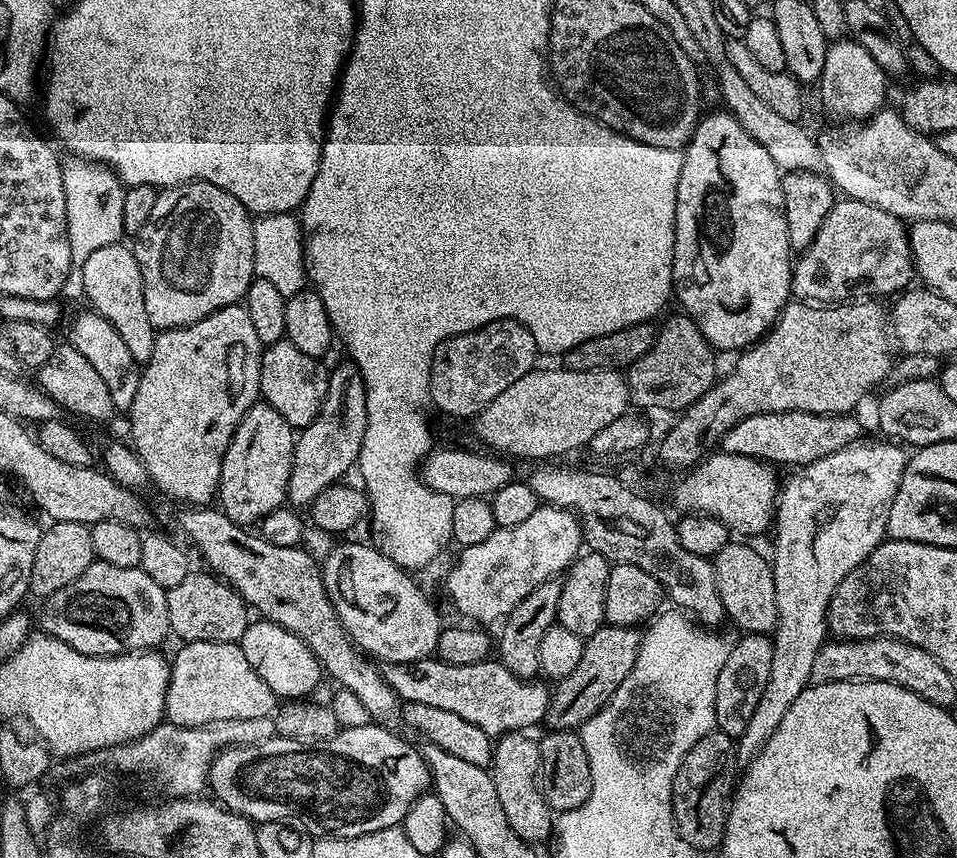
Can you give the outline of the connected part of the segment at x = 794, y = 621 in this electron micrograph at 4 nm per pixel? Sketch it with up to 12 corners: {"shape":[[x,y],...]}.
{"shape":[[857,442],[779,493],[770,678],[737,765],[809,687],[842,578],[888,536],[908,456]]}

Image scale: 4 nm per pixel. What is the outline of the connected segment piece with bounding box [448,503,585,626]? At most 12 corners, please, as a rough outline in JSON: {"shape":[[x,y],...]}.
{"shape":[[541,503],[460,548],[448,596],[488,626],[581,555],[578,515]]}

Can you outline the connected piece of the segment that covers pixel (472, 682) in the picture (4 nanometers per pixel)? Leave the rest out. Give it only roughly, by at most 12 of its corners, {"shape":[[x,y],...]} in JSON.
{"shape":[[496,658],[392,662],[404,704],[438,706],[493,738],[543,721],[547,683]]}

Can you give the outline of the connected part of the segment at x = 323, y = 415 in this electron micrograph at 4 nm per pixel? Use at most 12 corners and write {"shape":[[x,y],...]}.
{"shape":[[331,369],[326,402],[299,429],[287,503],[307,509],[357,467],[366,386]]}

